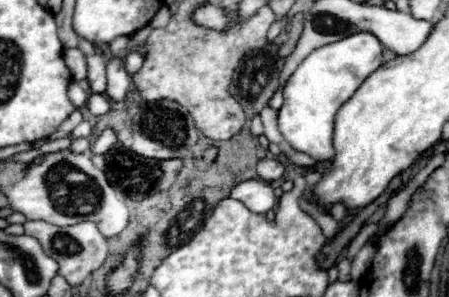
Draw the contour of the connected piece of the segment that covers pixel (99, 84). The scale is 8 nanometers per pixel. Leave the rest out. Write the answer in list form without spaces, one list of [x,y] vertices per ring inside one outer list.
[[[80,38],[78,48],[84,50],[88,58],[88,82],[92,92],[106,92],[106,66],[104,66],[104,56],[100,52],[94,52],[94,46]]]

